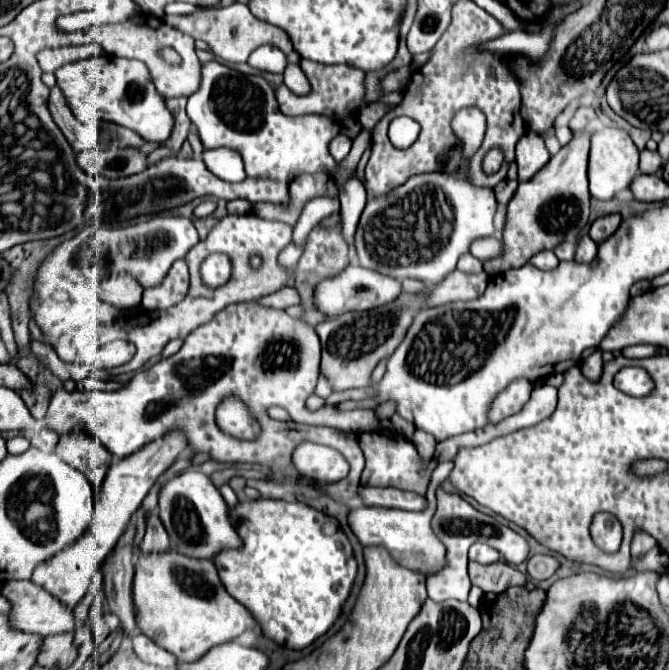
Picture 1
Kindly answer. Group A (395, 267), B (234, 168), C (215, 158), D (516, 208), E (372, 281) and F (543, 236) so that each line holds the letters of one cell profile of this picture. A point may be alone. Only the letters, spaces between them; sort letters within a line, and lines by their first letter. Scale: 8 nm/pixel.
A
B C
D F
E

